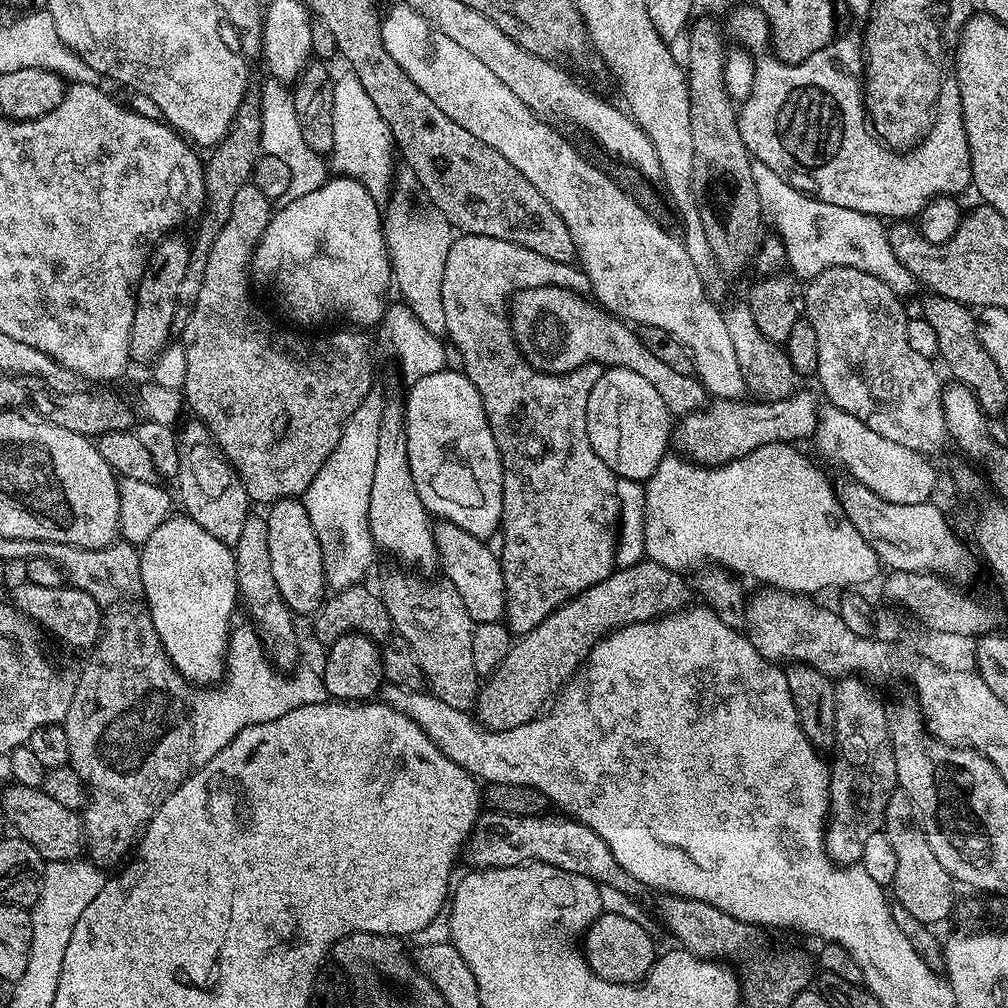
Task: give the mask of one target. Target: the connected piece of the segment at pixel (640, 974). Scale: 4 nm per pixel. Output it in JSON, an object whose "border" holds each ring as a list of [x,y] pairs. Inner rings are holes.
{"border":[[[604,912],[590,925],[582,937],[582,951],[585,962],[594,974],[612,984],[638,984],[647,977],[644,975],[656,960],[656,944],[638,920]]]}

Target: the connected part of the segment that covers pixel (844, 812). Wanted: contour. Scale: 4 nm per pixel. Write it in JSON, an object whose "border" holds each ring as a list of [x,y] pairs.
{"border":[[[856,674],[835,681],[836,757],[830,760],[830,807],[824,828],[824,849],[828,851],[830,859],[841,866],[860,864],[866,842],[883,829],[884,811],[892,793],[898,788],[886,704],[872,693],[867,682],[867,679]]]}

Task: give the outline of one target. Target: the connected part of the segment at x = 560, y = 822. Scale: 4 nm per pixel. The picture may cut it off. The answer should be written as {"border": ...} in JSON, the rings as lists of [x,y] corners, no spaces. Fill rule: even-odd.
{"border":[[[492,810],[481,815],[464,845],[463,859],[469,860],[476,870],[494,868],[513,868],[519,864],[549,864],[558,870],[590,878],[595,884],[614,886],[627,896],[635,897],[638,891],[636,880],[618,866],[618,858],[610,854],[606,842],[582,822],[564,814],[545,814],[542,816],[511,816]]]}

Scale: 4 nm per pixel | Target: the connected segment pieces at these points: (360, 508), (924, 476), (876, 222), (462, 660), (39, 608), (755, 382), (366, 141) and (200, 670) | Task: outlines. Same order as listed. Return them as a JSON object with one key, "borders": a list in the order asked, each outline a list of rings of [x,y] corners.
{"borders":[[[[373,386],[362,398],[358,410],[350,414],[346,426],[342,430],[342,438],[338,438],[338,446],[334,446],[334,454],[326,458],[322,470],[310,482],[302,497],[306,510],[310,514],[310,522],[314,526],[314,534],[318,534],[318,542],[324,551],[324,579],[332,590],[349,588],[361,583],[372,564],[374,545],[368,519],[370,518],[370,488],[374,486],[374,465],[378,462],[378,430],[382,426],[382,414],[386,397]]],[[[825,407],[820,413],[820,424],[816,427],[814,437],[816,448],[832,464],[837,464],[840,468],[845,468],[847,475],[853,480],[857,480],[862,486],[874,490],[878,498],[886,502],[898,502],[902,506],[914,506],[915,504],[926,504],[933,499],[932,491],[936,488],[936,468],[933,461],[920,452],[910,450],[907,446],[902,446],[898,442],[890,442],[890,438],[882,438],[875,430],[870,430],[866,422],[854,418],[854,414],[846,414],[846,410]]],[[[808,198],[805,201],[804,208],[796,204],[793,208],[772,208],[766,212],[767,219],[769,216],[780,231],[778,236],[784,245],[787,265],[792,266],[791,271],[797,277],[811,278],[822,274],[827,268],[857,268],[886,282],[886,286],[890,286],[897,296],[908,298],[918,281],[898,260],[898,254],[894,254],[883,219],[859,213],[856,209],[830,206],[820,200]]],[[[392,572],[384,580],[382,599],[388,617],[392,619],[393,629],[402,634],[403,640],[414,650],[416,661],[420,664],[424,675],[427,691],[442,702],[446,702],[446,706],[471,709],[480,694],[482,678],[474,670],[474,638],[472,637],[474,621],[470,618],[466,605],[462,603],[462,598],[458,598],[458,590],[454,590],[454,586],[447,578],[440,578],[437,584],[428,586],[426,581],[419,580],[416,576],[403,576],[400,572]]],[[[22,580],[15,586],[10,602],[23,617],[29,618],[28,616],[30,616],[50,633],[74,648],[88,650],[95,647],[103,628],[104,616],[101,605],[94,602],[94,598],[86,594],[85,591],[73,588],[69,584],[50,587]]],[[[743,299],[733,304],[723,305],[724,321],[730,338],[734,341],[734,354],[738,357],[738,366],[742,366],[742,374],[747,389],[753,397],[764,402],[784,400],[798,388],[798,377],[794,366],[790,366],[790,358],[781,345],[758,330],[758,322],[754,322],[752,308]]],[[[351,70],[338,76],[333,84],[334,146],[328,158],[329,169],[333,175],[349,176],[362,182],[377,202],[385,201],[391,195],[394,182],[396,148],[393,134]]],[[[173,514],[166,522],[162,522],[162,526],[158,526],[158,530],[154,530],[154,534],[150,534],[150,538],[146,538],[139,554],[142,600],[148,603],[146,615],[152,619],[154,630],[158,630],[158,638],[170,662],[189,685],[219,685],[224,678],[228,637],[234,628],[232,611],[238,608],[233,549],[214,538],[210,530],[202,530],[202,526],[198,526],[198,522],[194,522],[187,514]]]]}

